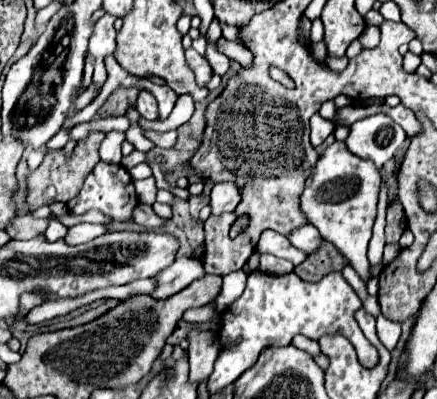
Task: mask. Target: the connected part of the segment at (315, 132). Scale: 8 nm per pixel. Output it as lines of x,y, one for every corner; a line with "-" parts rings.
314,114
310,118
310,130
312,130
312,134
310,134
312,144
320,146
334,132
334,124
328,122
328,120
324,120
320,114

